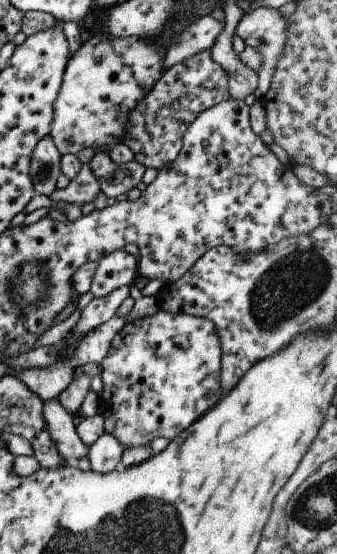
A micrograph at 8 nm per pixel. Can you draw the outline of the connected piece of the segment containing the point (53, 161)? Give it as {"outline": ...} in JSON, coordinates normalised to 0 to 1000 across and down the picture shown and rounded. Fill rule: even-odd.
{"outline":[[[131,245],[95,269],[83,316],[101,350],[145,354],[163,339],[163,327],[181,312],[175,291],[181,276],[154,249]]]}

